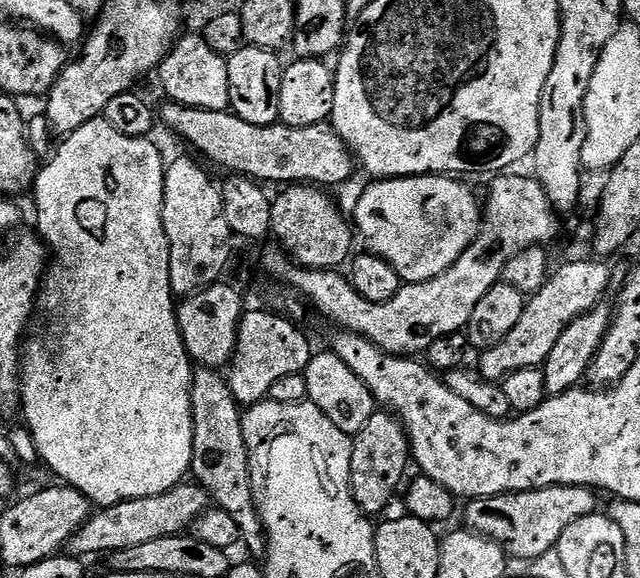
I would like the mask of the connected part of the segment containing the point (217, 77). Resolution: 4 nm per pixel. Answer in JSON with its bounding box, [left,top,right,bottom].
[156,33,231,112]

